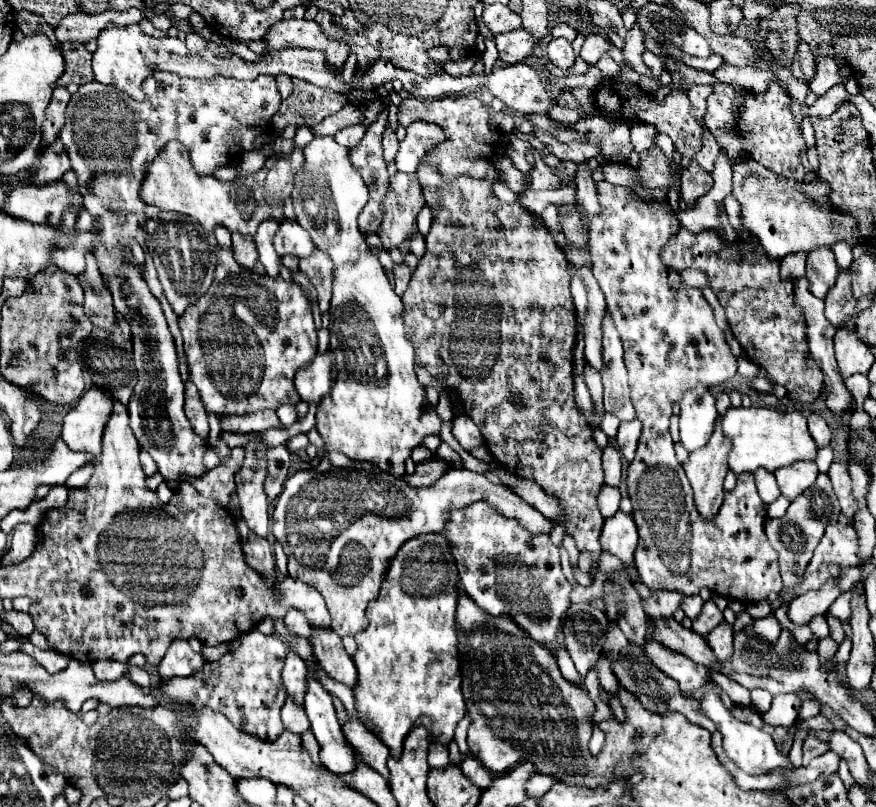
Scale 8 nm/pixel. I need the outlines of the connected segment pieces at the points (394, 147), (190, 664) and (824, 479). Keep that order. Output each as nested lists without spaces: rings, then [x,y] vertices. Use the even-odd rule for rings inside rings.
[[[388,128],[384,132],[384,158],[386,158],[386,162],[390,162],[390,158],[396,156],[396,152],[398,152],[398,140],[396,140],[396,134]]]
[[[174,640],[158,666],[158,674],[162,676],[162,680],[170,680],[176,676],[194,676],[202,672],[202,666],[202,656],[192,652],[186,640]]]
[[[820,474],[806,492],[802,492],[796,500],[792,500],[792,504],[788,506],[788,510],[782,518],[772,518],[766,524],[766,536],[772,544],[772,548],[778,552],[780,576],[782,576],[782,584],[786,588],[794,588],[802,582],[804,570],[812,558],[814,548],[818,546],[820,538],[824,536],[826,526],[838,522],[838,516],[840,516],[840,506],[838,506],[836,494],[832,492],[832,484],[826,474]]]

